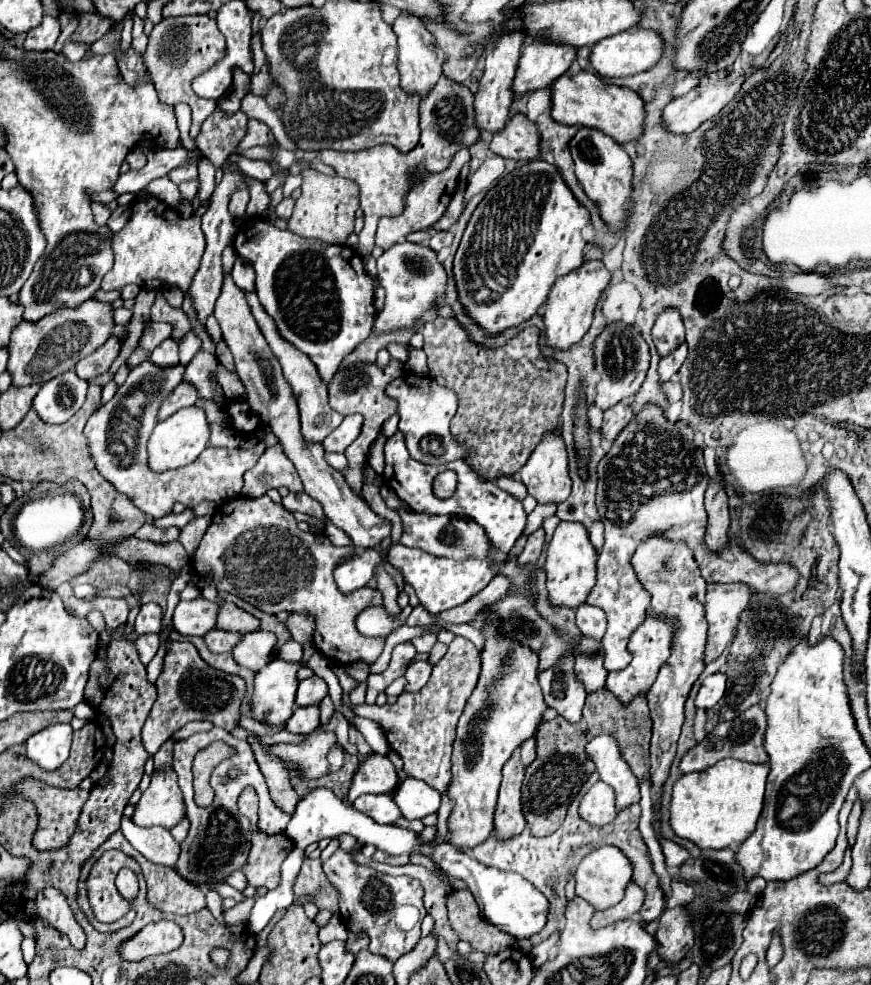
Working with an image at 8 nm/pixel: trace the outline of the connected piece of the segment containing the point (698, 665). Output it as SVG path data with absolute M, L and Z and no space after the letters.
M664 536L646 538L632 556L632 566L636 570L638 582L646 592L650 592L650 616L672 618L676 620L676 630L672 636L672 654L666 664L660 668L656 682L652 684L648 698L648 708L652 714L652 746L650 746L650 774L652 786L662 790L664 776L668 776L668 768L672 764L672 756L676 754L676 742L680 736L680 728L684 722L684 702L692 684L702 674L704 662L704 646L706 646L706 630L708 622L704 618L704 596L706 596L706 580L700 574L700 568L694 560L694 552L684 542L670 542Z

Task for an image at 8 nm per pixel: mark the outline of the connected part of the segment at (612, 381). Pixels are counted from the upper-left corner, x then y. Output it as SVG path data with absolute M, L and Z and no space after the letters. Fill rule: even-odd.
M614 322L604 328L604 332L594 342L594 360L596 370L600 374L600 382L596 386L596 398L594 406L600 410L608 410L616 406L620 400L634 396L640 388L640 384L646 378L646 370L650 364L650 354L644 338L640 332L636 332L632 326L626 326L624 322Z

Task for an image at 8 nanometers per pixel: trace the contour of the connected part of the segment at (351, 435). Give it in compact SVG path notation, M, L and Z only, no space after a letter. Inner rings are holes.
M346 416L342 424L324 440L324 450L326 452L344 452L360 434L362 428L362 416Z

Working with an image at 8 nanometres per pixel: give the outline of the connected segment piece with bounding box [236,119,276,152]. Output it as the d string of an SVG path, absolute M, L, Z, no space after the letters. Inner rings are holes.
M249 119L249 130L236 148L236 152L246 150L255 146L266 146L276 142L270 128L256 119Z

